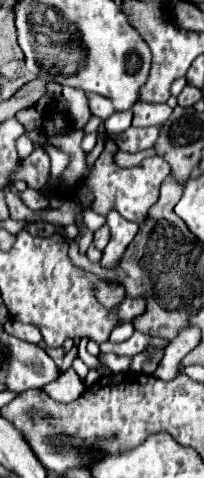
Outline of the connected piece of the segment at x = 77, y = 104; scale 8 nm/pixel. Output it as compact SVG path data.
M63 86L61 93L65 93L65 99L71 103L70 122L75 129L83 128L92 114L88 108L88 101L84 91L78 88Z

